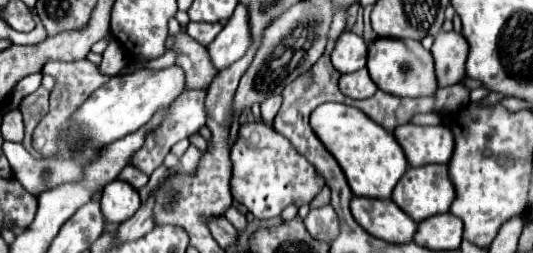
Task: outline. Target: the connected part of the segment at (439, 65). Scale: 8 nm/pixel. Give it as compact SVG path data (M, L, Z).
M440 31L434 37L432 55L436 63L436 77L440 87L460 83L464 75L464 63L468 57L468 41L462 33Z

